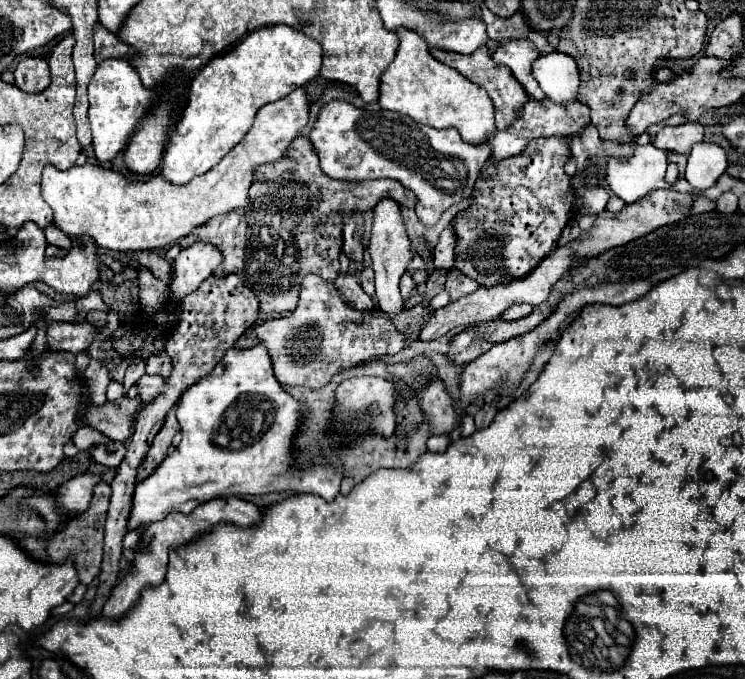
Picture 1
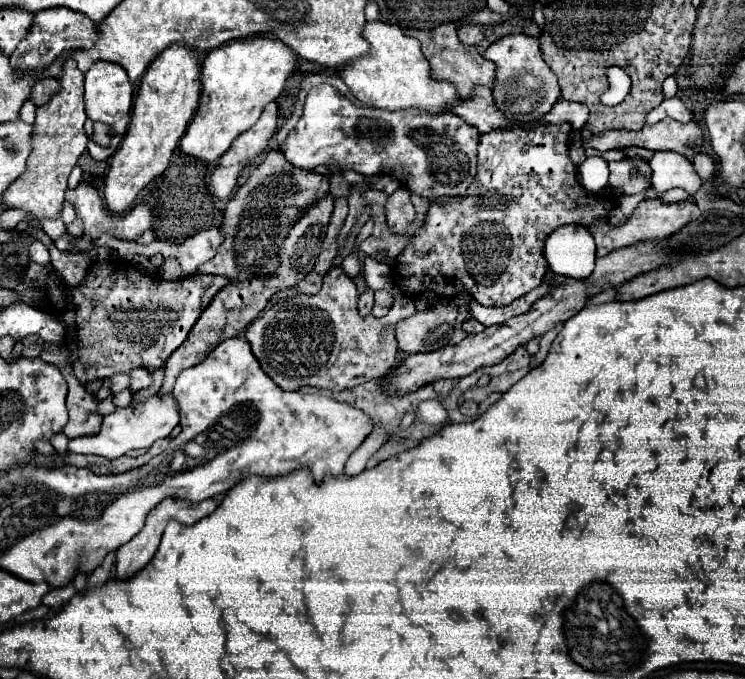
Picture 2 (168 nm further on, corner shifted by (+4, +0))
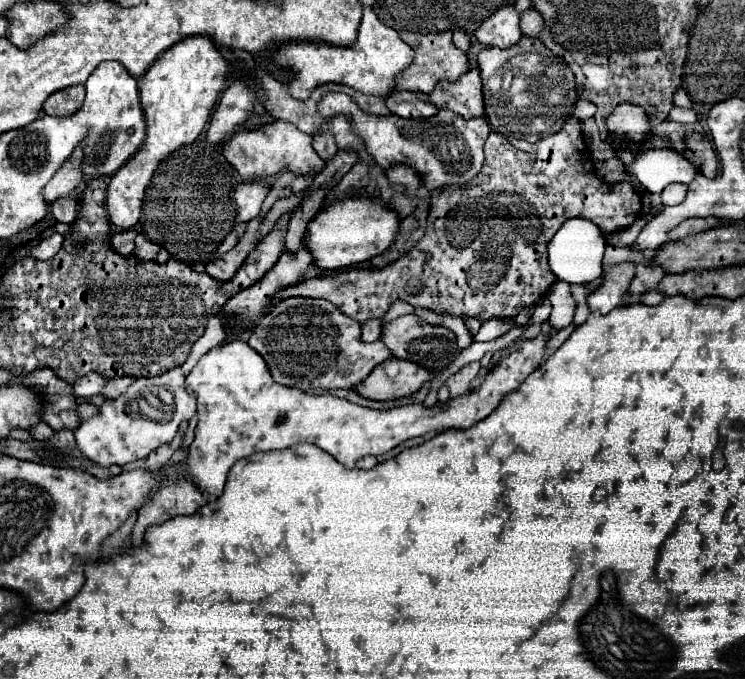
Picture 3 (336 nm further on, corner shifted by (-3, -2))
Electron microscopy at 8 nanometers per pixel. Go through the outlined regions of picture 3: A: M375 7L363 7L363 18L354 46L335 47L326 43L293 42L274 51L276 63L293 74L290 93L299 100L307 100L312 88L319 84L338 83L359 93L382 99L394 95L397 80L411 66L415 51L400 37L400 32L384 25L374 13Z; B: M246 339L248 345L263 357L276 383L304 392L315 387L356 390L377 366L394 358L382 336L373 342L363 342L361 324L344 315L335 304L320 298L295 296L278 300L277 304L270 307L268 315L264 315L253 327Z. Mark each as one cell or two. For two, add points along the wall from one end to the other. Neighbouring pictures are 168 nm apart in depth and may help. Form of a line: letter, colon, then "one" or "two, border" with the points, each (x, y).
A: one
B: one

